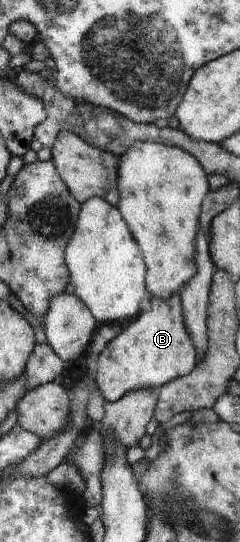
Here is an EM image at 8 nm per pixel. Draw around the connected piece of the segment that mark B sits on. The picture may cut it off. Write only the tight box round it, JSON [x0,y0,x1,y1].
[92,293,198,401]

